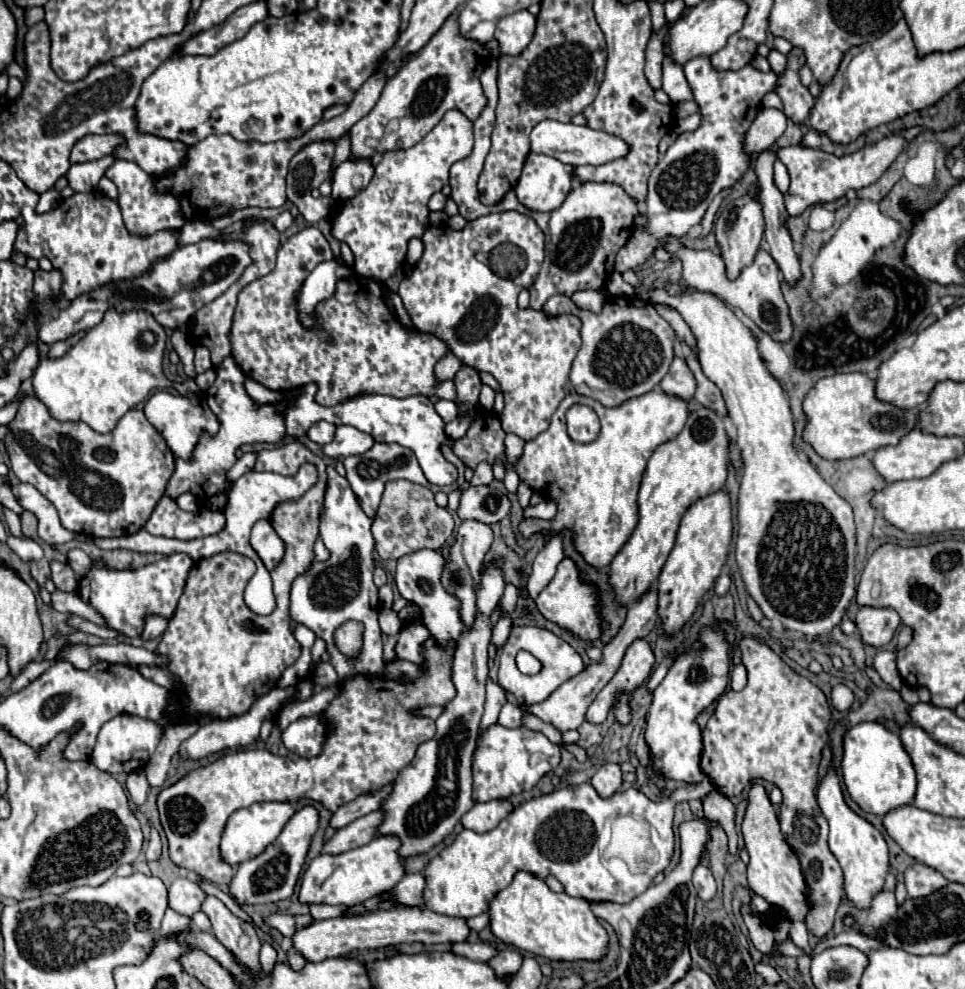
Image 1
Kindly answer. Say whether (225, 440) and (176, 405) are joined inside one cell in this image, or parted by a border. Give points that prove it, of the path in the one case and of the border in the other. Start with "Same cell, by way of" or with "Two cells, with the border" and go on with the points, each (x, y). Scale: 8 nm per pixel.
Two cells, with the border (205, 395), (210, 411), (217, 417), (220, 424), (216, 435), (213, 437), (207, 435)

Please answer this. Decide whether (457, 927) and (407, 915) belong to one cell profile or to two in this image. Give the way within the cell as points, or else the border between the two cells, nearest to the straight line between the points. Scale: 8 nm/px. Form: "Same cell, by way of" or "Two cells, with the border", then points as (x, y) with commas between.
Same cell, by way of (432, 922)

